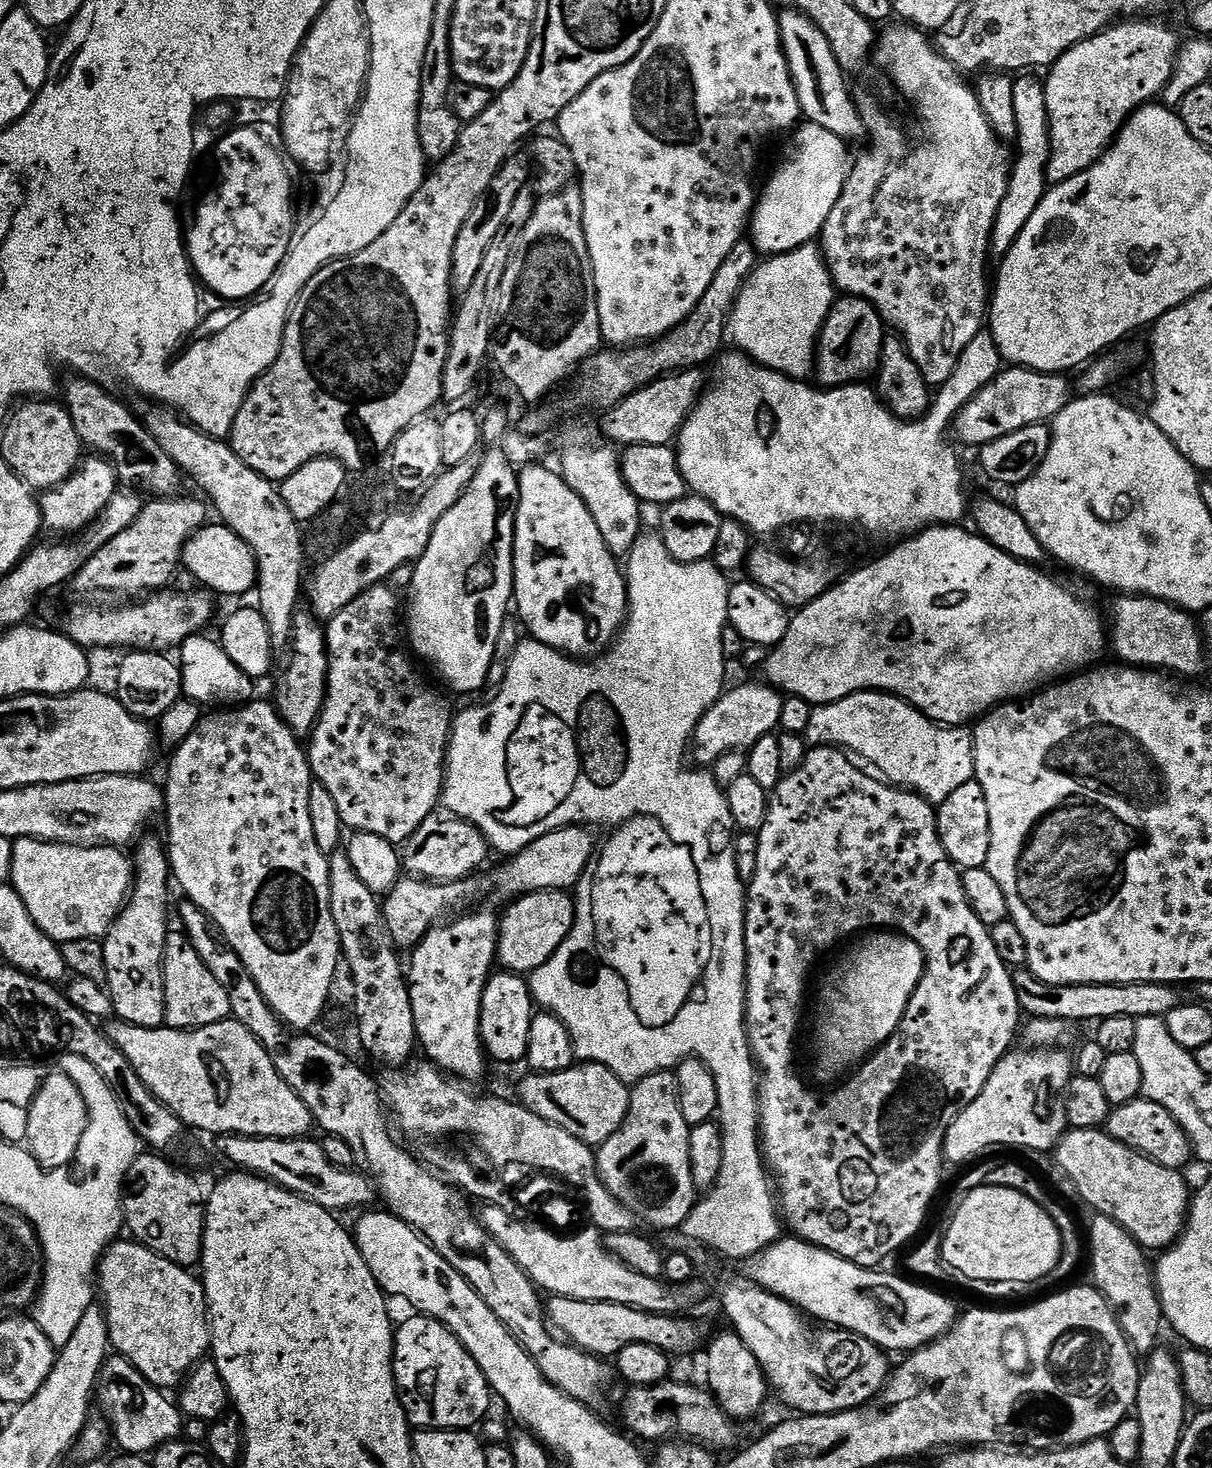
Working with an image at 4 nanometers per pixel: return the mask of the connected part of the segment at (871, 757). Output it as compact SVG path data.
M875 690L855 692L833 704L813 707L806 733L809 745L835 746L860 755L859 759L869 760L887 783L911 790L933 806L946 802L958 786L974 779L972 737L967 727L938 724L907 700Z

